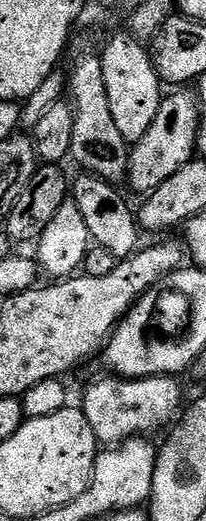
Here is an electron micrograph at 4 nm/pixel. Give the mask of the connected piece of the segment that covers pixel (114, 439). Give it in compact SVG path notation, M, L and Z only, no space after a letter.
M110 374L104 377L84 390L81 403L81 411L100 445L118 446L125 440L151 434L147 432L162 433L184 407L183 388L174 375L150 376L144 380L124 380Z

